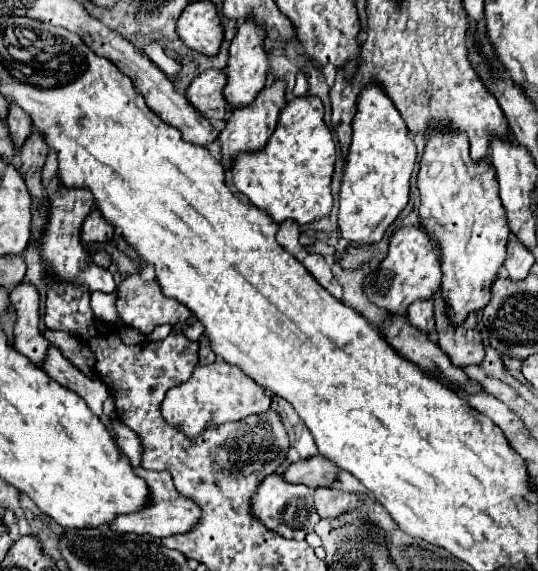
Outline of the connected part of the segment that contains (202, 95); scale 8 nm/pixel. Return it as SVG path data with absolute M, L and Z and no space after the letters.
M207 70L193 78L185 90L185 98L207 120L223 120L227 116L227 102L223 98L225 82L223 70Z

